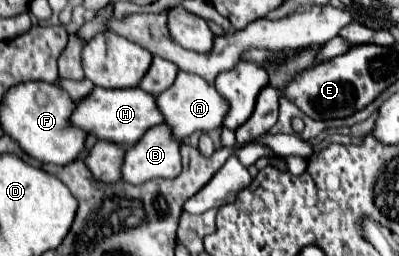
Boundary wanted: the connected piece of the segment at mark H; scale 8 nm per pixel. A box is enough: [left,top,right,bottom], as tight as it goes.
[71,87,163,147]

